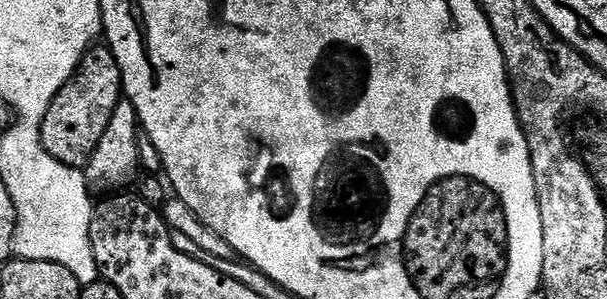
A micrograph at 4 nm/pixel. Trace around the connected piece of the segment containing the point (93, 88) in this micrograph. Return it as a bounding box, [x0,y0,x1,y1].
[41,44,123,168]

